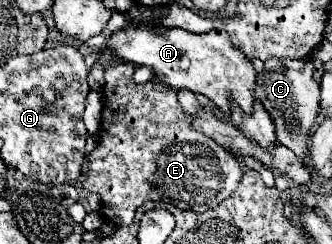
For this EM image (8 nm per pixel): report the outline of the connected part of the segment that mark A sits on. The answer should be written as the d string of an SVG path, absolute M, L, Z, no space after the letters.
M127 27L117 33L113 33L107 41L107 47L117 55L123 57L125 61L133 65L147 65L155 71L155 79L161 81L163 85L169 85L173 89L189 89L193 93L201 93L207 99L211 99L223 115L231 115L231 103L235 101L245 113L253 113L253 103L257 101L255 97L255 81L257 73L253 69L253 63L231 45L229 35L223 31L207 33L207 35L195 35L187 33L183 29L155 29L155 27Z

